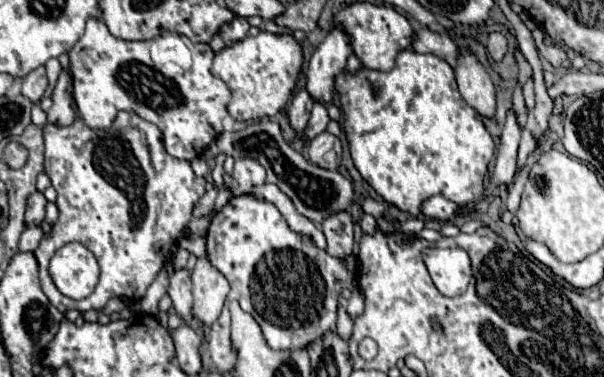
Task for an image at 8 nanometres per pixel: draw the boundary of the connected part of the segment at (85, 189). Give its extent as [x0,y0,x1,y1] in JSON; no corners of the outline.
[35,111,205,313]

